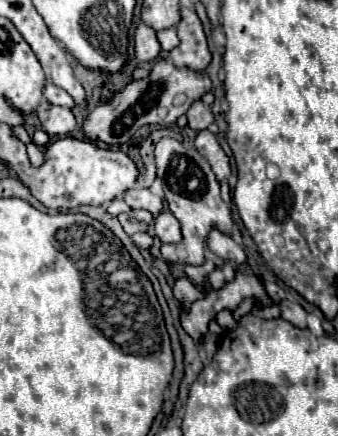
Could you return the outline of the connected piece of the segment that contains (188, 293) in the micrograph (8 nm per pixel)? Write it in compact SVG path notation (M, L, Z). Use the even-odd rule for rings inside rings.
M187 278L175 280L173 294L174 297L181 302L185 310L189 309L194 301L199 300L199 298L203 298L203 296L205 296L205 294L203 294L203 290L195 288L195 286L193 286L191 281Z

